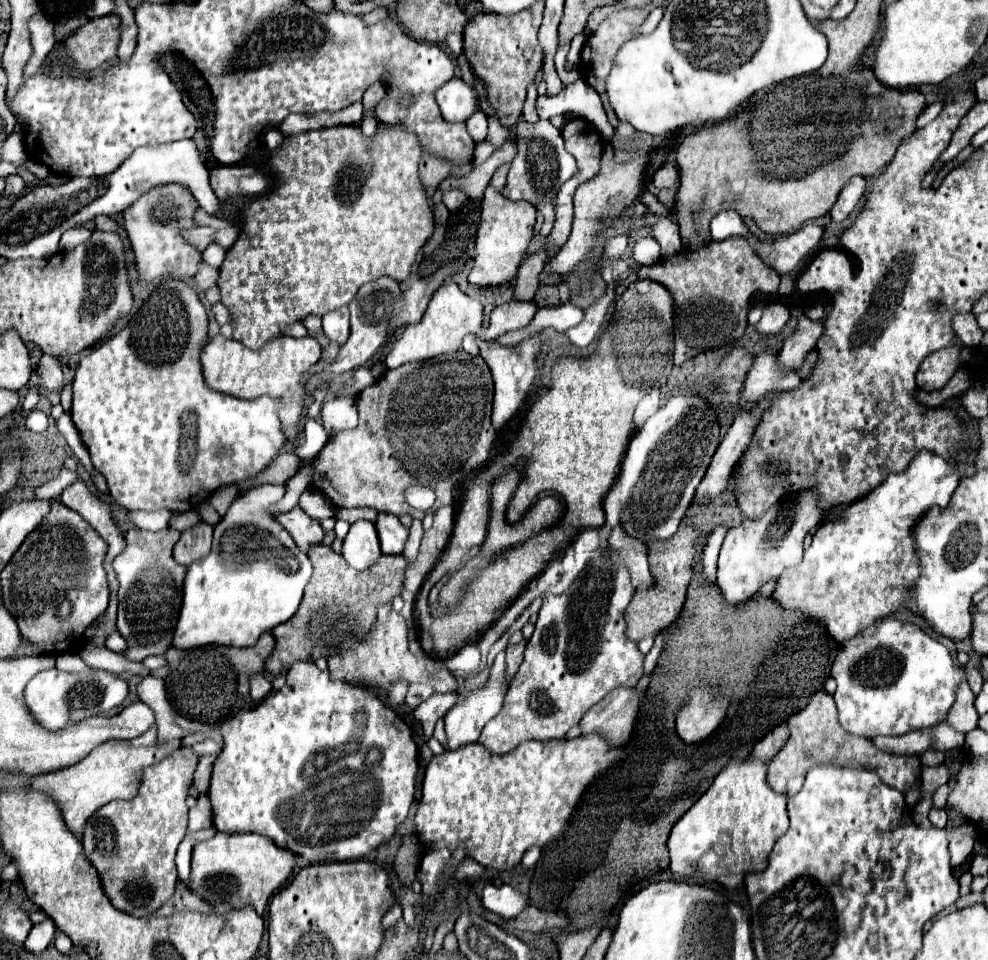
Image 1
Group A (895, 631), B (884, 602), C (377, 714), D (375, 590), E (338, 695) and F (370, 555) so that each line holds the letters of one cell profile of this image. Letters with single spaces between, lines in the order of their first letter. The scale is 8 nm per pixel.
A
B
C E
D
F

